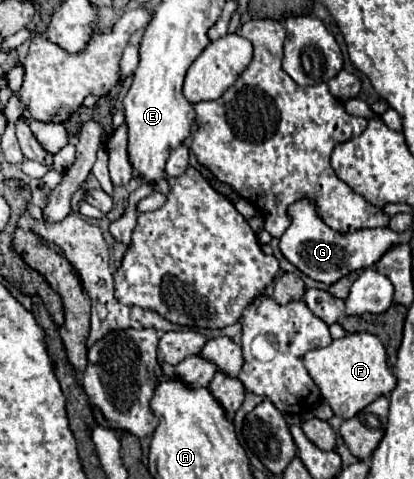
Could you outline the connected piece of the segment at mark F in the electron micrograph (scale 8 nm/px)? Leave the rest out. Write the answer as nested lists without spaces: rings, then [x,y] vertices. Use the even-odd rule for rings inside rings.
[[[351,333],[343,339],[335,339],[329,347],[309,351],[303,357],[305,369],[313,377],[315,385],[321,389],[323,399],[331,405],[333,413],[341,419],[355,417],[361,409],[365,409],[375,399],[389,395],[397,377],[387,365],[387,355],[383,343],[371,333]]]

